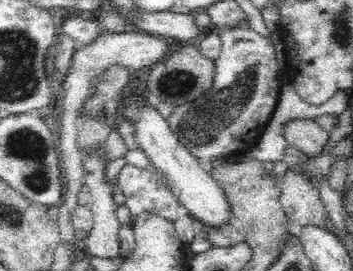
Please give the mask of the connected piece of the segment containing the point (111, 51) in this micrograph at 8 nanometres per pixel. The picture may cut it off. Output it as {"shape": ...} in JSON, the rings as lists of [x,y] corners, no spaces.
{"shape":[[[104,30],[100,32],[99,36],[95,37],[95,40],[82,49],[75,50],[73,54],[73,60],[71,60],[71,66],[69,66],[69,72],[65,76],[65,82],[62,84],[63,96],[63,116],[61,116],[60,132],[60,146],[59,146],[59,159],[61,177],[65,180],[67,190],[62,194],[62,206],[59,207],[59,219],[58,225],[60,228],[61,241],[72,250],[77,248],[77,244],[81,243],[75,238],[75,229],[72,225],[72,217],[74,211],[80,206],[78,204],[79,190],[81,190],[81,178],[83,176],[83,170],[81,168],[81,154],[78,147],[78,130],[81,120],[82,106],[89,96],[90,89],[94,85],[95,78],[98,78],[101,74],[104,74],[112,65],[119,65],[129,69],[129,71],[135,72],[138,69],[144,72],[153,66],[160,59],[164,59],[165,56],[173,50],[173,44],[165,42],[165,40],[159,39],[158,36],[141,33],[140,31],[112,33],[111,31]]]}

